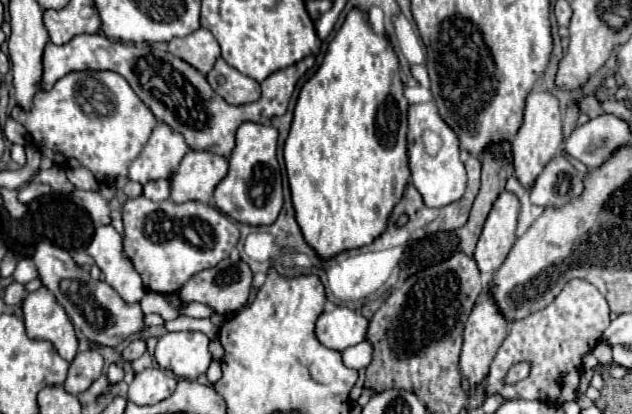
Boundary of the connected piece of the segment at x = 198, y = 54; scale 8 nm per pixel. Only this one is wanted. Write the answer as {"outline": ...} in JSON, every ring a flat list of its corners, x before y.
{"outline":[[203,27,183,39,171,39,169,53,187,61,191,67,195,67,203,75,207,75,213,69,217,57,221,57,219,43]]}

